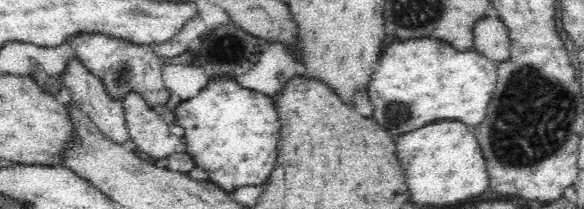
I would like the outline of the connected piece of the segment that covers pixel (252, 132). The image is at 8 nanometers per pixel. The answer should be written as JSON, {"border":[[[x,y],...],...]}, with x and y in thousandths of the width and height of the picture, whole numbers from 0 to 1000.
{"border":[[[399,359],[368,364],[341,435],[341,445],[310,483],[298,522],[300,589],[313,608],[320,722],[315,732],[295,732],[288,761],[288,809],[310,828],[324,828],[329,809],[341,799],[358,818],[361,866],[375,885],[385,914],[396,919],[406,895],[440,885],[454,866],[464,818],[471,809],[474,761],[474,684],[478,684],[478,541],[471,512],[471,483],[450,445],[416,416]]]}

